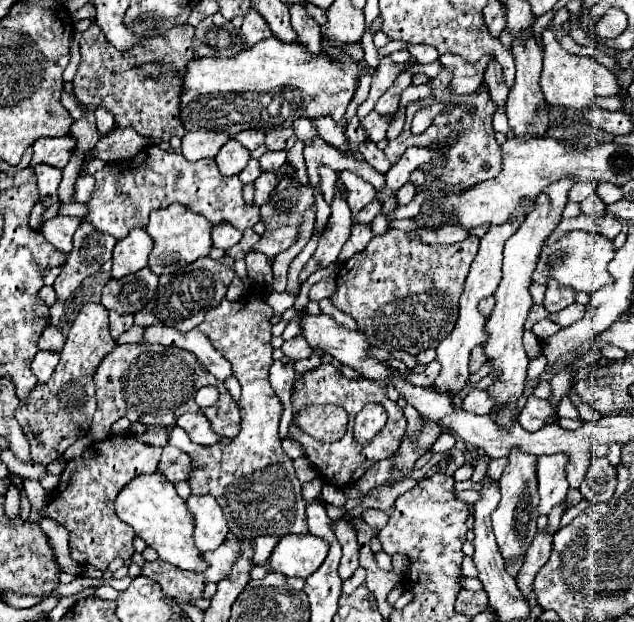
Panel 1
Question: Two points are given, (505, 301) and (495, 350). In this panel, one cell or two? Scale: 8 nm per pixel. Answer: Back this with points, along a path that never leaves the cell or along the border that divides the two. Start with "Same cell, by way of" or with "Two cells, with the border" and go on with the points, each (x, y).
Same cell, by way of (507, 325)

